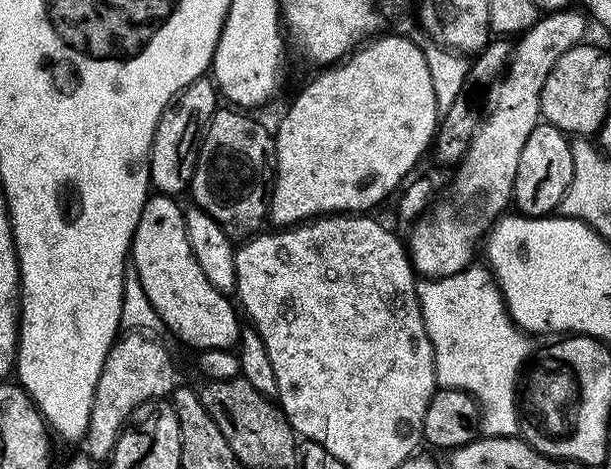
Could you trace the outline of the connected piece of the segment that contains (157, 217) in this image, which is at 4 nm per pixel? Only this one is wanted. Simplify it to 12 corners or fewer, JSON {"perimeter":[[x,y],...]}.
{"perimeter":[[147,196],[137,273],[163,326],[198,351],[240,341],[239,314],[188,247],[186,214]]}

